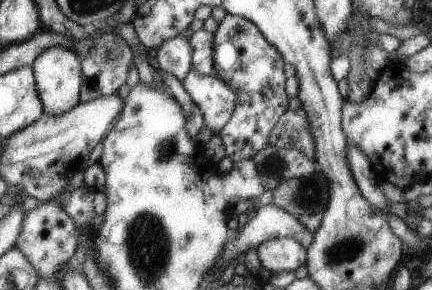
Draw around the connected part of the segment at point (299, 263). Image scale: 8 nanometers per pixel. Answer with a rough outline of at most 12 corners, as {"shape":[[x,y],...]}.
{"shape":[[291,237],[266,239],[256,251],[272,274],[299,270],[307,248]]}

